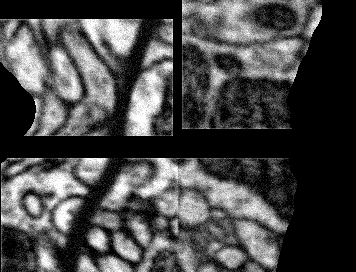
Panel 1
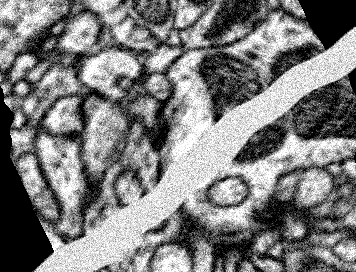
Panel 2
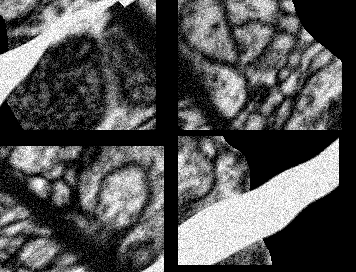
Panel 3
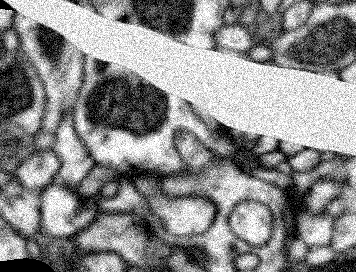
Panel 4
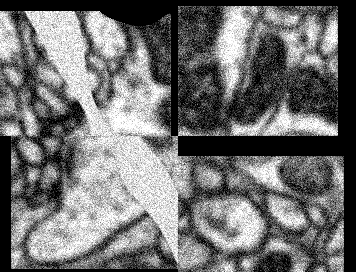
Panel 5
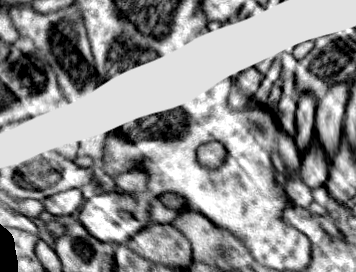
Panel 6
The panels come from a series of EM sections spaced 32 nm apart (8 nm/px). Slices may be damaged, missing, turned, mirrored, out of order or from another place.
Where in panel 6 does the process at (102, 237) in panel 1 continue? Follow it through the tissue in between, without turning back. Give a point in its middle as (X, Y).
(314, 173)

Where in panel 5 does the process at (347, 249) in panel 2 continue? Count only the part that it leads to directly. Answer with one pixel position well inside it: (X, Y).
(15, 78)

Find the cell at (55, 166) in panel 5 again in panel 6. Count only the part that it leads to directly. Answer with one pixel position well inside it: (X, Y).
(300, 194)

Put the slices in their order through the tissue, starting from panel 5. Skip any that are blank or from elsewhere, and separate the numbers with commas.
5, 6, 3, 2, 4, 1

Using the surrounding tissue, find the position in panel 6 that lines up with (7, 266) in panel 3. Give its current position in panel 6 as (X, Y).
(231, 15)

